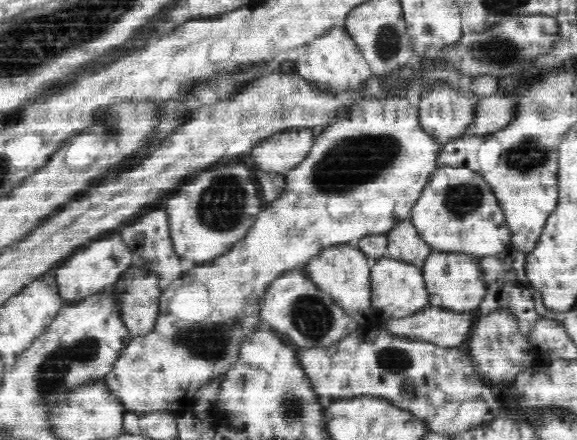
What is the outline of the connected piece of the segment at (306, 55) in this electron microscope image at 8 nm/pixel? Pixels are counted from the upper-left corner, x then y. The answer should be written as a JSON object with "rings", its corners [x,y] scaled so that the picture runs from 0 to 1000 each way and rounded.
{"rings":[[[591,45],[568,73],[541,89],[530,102],[527,120],[520,123],[510,141],[511,166],[520,168],[534,184],[546,186],[555,202],[567,202],[575,211],[617,202],[624,186],[645,164],[615,89],[596,66],[598,48]]]}

